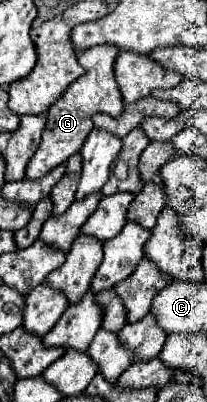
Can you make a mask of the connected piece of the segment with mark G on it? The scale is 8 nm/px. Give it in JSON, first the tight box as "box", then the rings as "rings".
{"box":[25,46,123,180],"rings":[[[95,46],[93,50],[85,50],[79,54],[79,64],[83,66],[85,74],[77,78],[65,94],[47,110],[47,124],[43,130],[43,140],[35,152],[35,156],[29,160],[25,176],[29,180],[43,178],[49,170],[65,164],[73,154],[77,154],[87,138],[87,134],[93,130],[91,116],[93,114],[109,114],[113,118],[119,118],[123,112],[123,100],[121,92],[117,88],[117,82],[113,78],[113,64],[119,54],[117,46]]]}

